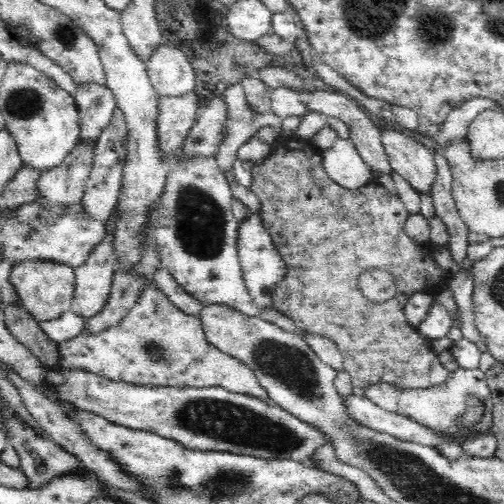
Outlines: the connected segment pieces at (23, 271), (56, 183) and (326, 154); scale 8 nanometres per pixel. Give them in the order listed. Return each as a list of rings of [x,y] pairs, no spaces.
[[[47,258],[24,260],[19,265],[13,266],[11,283],[19,294],[21,306],[28,310],[38,322],[54,320],[71,310],[76,288],[75,267]]]
[[[78,140],[64,162],[50,168],[37,182],[38,202],[44,206],[80,204],[94,164],[96,140]]]
[[[351,137],[336,139],[336,142],[329,149],[323,151],[323,167],[330,179],[346,188],[360,188],[378,179],[360,156],[356,145],[351,141]]]

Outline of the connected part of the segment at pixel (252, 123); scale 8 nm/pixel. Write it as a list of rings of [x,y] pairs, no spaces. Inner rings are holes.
[[[240,83],[229,86],[223,92],[223,99],[228,105],[228,116],[225,122],[225,139],[214,155],[218,168],[226,176],[237,159],[237,150],[264,126],[273,126],[280,138],[294,137],[295,133],[284,133],[283,119],[272,111],[256,113],[246,103],[246,93]]]

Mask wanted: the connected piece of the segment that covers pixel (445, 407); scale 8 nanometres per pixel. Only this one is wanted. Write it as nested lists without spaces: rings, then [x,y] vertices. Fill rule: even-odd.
[[[458,368],[450,374],[450,380],[444,384],[436,384],[434,388],[430,389],[398,389],[390,384],[374,384],[368,389],[365,389],[365,398],[370,400],[373,404],[380,406],[387,412],[394,412],[401,416],[406,416],[421,425],[427,426],[433,432],[441,434],[443,438],[449,438],[454,443],[461,444],[477,435],[486,435],[492,433],[493,430],[493,408],[492,392],[487,382],[487,377],[482,370]],[[470,396],[476,396],[482,399],[484,407],[486,407],[486,414],[484,419],[478,421],[472,429],[464,429],[460,424],[460,418],[466,414],[466,400]]]

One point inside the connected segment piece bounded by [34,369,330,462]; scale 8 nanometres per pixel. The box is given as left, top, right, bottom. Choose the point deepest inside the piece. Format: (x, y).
(201, 419)

